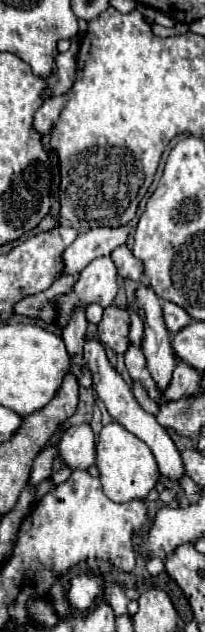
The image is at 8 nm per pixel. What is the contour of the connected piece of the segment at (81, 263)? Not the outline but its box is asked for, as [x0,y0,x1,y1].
[65,224,129,274]

